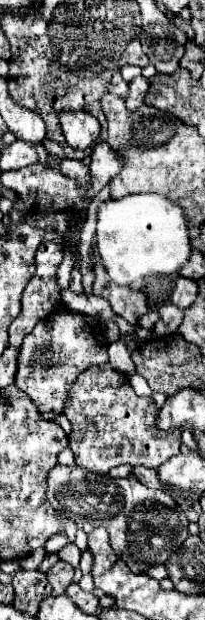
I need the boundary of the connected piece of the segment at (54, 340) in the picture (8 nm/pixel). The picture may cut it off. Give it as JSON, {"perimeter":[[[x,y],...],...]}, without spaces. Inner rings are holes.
{"perimeter":[[[56,307],[48,317],[38,321],[38,325],[24,337],[24,343],[18,353],[18,389],[28,393],[34,405],[38,407],[38,413],[42,413],[44,419],[52,419],[56,413],[62,411],[66,403],[66,375],[64,369],[56,365],[56,361],[72,361],[72,383],[74,379],[86,371],[90,365],[104,365],[108,361],[106,349],[108,341],[104,341],[104,329],[102,321],[90,315],[76,313],[68,307]]]}

